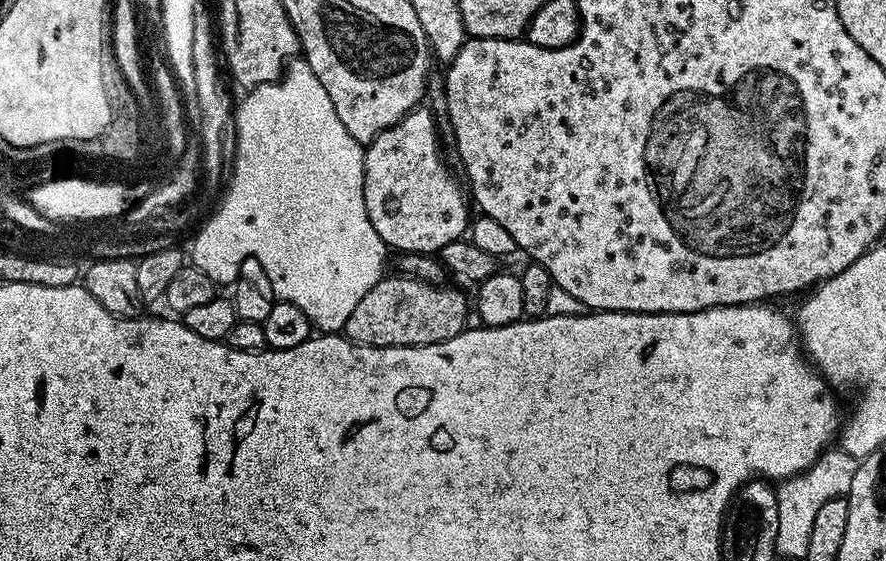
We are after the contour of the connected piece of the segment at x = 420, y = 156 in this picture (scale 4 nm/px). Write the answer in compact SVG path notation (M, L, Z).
M427 106L413 108L364 148L366 214L370 214L374 230L378 230L378 238L389 249L397 248L397 253L438 254L442 246L461 239L469 231L465 189L460 189L444 165L440 151L436 117Z

